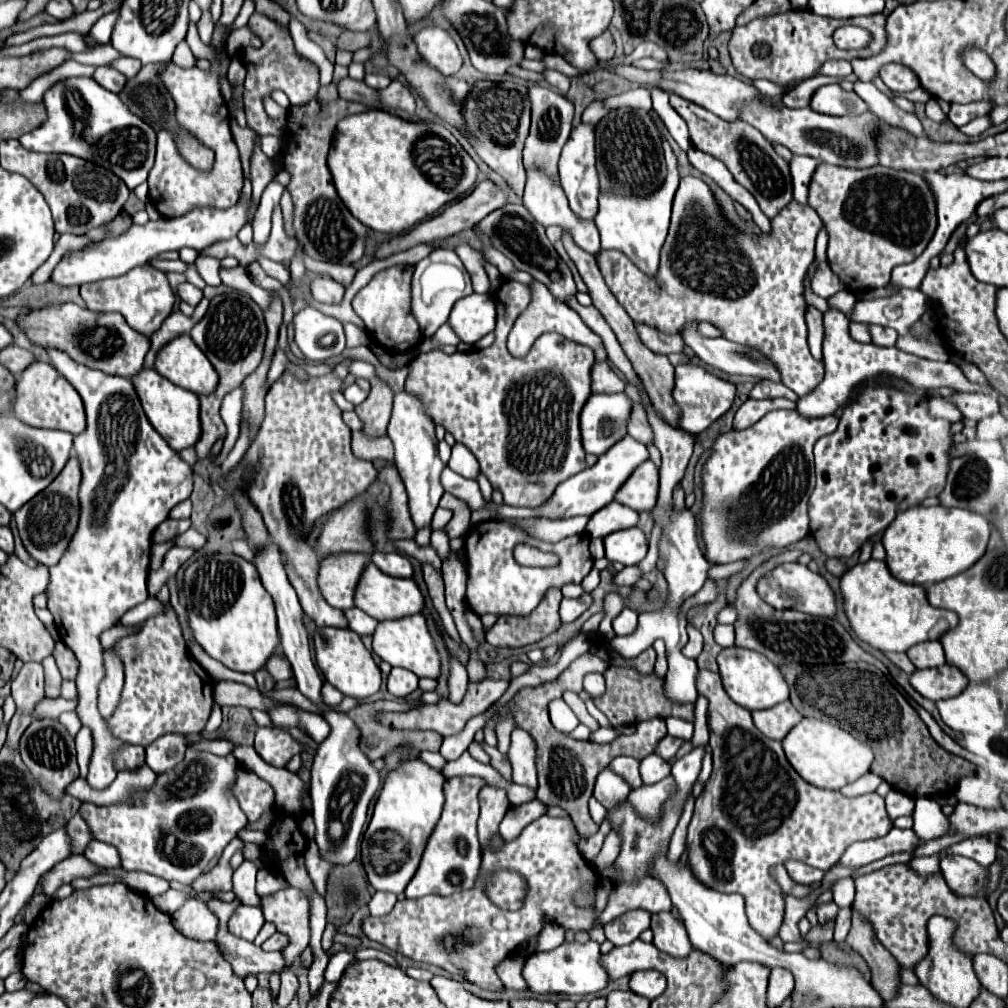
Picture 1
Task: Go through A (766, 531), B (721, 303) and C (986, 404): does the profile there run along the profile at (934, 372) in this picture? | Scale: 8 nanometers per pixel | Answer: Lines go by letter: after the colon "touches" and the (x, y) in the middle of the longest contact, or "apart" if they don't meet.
A: touches (812, 418)
B: touches (819, 383)
C: touches (975, 392)

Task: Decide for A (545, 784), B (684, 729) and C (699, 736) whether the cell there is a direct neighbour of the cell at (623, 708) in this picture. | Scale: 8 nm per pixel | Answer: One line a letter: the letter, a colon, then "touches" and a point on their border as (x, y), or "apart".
A: touches (651, 718)
B: touches (679, 717)
C: touches (693, 712)

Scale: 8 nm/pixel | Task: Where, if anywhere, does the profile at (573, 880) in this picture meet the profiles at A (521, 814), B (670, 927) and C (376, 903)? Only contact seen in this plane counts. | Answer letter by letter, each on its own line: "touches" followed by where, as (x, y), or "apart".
A: touches (525, 826)
B: touches (661, 911)
C: touches (387, 913)

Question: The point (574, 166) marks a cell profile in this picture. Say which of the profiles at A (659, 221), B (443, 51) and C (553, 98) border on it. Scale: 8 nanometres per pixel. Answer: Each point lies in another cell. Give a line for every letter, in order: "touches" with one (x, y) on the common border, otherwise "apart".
A: touches (598, 206)
B: apart
C: touches (561, 151)

